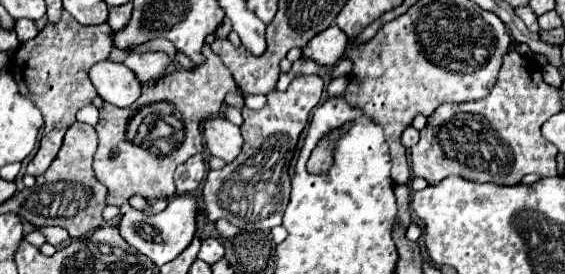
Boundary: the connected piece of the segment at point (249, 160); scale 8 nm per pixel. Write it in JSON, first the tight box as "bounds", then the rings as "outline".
{"bounds":[202,77,324,231],"outline":[[[298,77],[286,91],[268,93],[268,103],[260,111],[242,109],[244,147],[240,155],[220,171],[210,171],[202,199],[206,205],[206,219],[232,221],[232,225],[246,231],[270,231],[282,223],[284,205],[290,197],[288,165],[294,155],[300,133],[308,123],[308,113],[318,105],[324,83],[320,77]]]}

